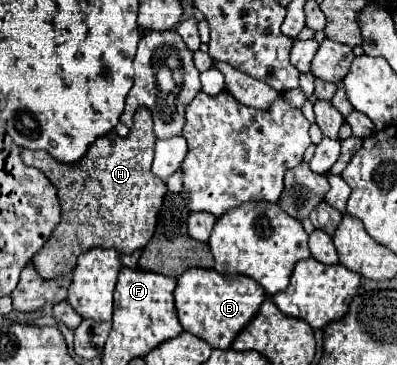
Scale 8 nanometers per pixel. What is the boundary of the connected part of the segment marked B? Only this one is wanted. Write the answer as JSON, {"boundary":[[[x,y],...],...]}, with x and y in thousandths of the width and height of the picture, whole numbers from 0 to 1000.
{"boundary":[[[501,732],[471,737],[446,764],[446,786],[441,786],[441,841],[446,841],[461,901],[471,912],[486,912],[491,923],[506,923],[537,956],[577,956],[592,918],[647,863],[662,819],[668,819],[668,797],[647,770],[627,764],[622,753],[557,753],[542,737],[501,737]]]}

